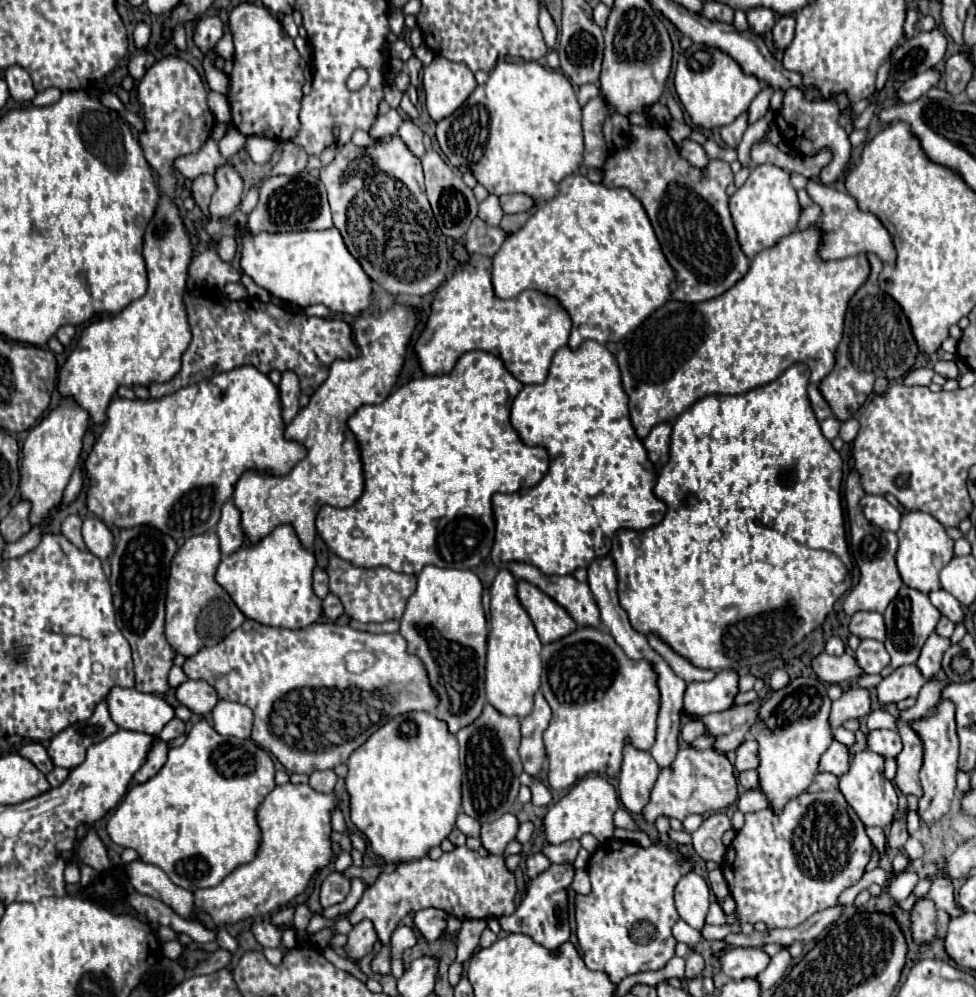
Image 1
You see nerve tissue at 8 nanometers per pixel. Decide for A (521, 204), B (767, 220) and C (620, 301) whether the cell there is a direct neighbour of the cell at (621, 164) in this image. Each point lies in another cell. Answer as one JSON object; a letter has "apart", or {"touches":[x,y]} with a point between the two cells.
{"A":"apart","B":{"touches":[737,240]},"C":{"touches":[650,222]}}

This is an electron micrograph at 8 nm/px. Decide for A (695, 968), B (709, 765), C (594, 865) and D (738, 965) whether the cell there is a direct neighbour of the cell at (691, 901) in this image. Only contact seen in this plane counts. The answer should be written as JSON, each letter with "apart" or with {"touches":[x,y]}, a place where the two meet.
{"A":"apart","B":"apart","C":{"touches":[673,893]},"D":"apart"}

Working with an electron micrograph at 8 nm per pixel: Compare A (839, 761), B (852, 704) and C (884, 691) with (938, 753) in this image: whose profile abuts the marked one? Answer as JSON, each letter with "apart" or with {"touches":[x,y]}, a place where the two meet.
{"A":"apart","B":"apart","C":"apart"}

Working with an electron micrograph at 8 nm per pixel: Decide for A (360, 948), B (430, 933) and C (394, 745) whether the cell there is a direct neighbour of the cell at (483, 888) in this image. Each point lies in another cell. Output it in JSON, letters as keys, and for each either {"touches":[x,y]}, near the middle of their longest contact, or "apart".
{"A":{"touches":[372,924]},"B":{"touches":[432,907]},"C":{"touches":[412,860]}}

